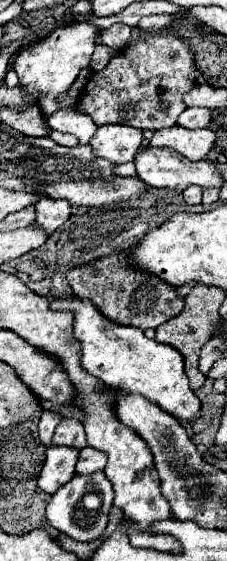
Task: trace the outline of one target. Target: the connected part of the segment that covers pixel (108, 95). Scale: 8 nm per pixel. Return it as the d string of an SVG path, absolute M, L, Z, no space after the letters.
M152 32L146 34L142 42L132 44L124 52L120 52L104 72L94 72L92 78L88 80L86 88L82 90L80 102L78 102L78 112L88 114L96 126L104 124L126 124L134 126L138 130L162 130L168 126L174 126L178 116L186 110L182 96L196 84L194 82L194 58L186 44L172 36L172 34L160 34Z

